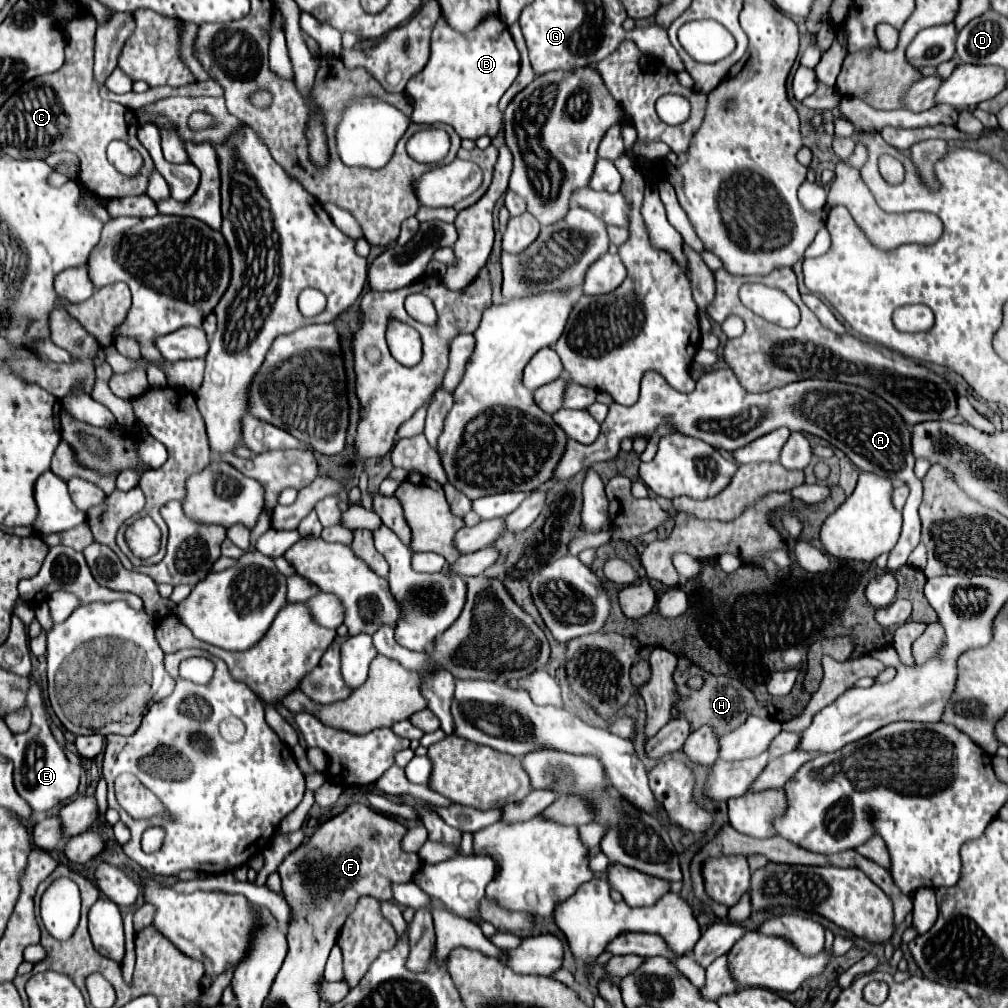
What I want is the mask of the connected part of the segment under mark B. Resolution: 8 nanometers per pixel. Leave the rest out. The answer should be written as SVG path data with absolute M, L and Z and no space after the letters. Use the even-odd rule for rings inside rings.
M488 13L480 21L480 25L476 25L470 33L458 33L446 23L444 15L440 15L432 31L428 65L406 83L406 95L410 95L412 107L414 107L412 119L416 123L426 123L426 125L432 125L432 123L452 125L462 139L478 139L482 135L496 137L498 131L502 129L502 113L498 111L498 101L506 93L506 89L512 85L518 71L520 71L518 49L512 41L512 35L508 33L506 23L498 15Z

